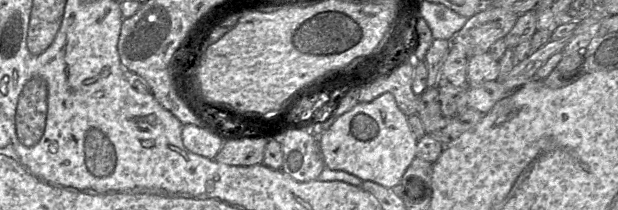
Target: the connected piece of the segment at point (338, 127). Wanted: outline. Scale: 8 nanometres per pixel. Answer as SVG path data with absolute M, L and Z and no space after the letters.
M386 92L371 102L358 102L338 117L318 138L318 145L325 167L392 189L416 158L417 140L408 124L408 117L400 111L394 96Z

